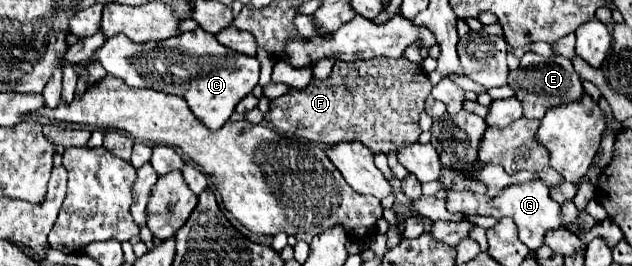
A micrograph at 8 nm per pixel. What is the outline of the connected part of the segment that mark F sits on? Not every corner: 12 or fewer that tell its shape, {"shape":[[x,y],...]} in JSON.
{"shape":[[406,56],[336,62],[264,118],[372,152],[418,142],[432,90]]}

